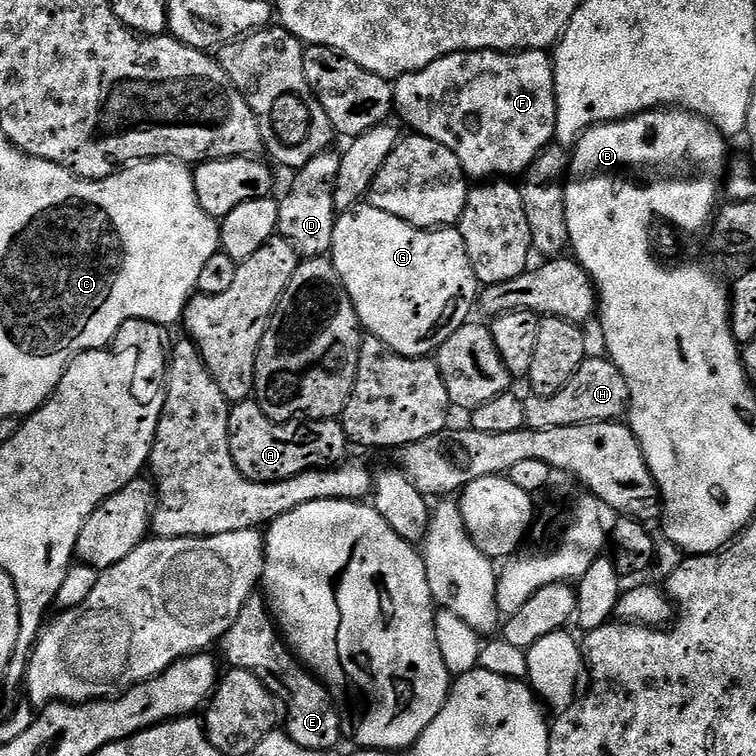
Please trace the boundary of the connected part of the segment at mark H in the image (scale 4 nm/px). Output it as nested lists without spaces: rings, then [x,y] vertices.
[[[592,354],[585,358],[582,366],[578,366],[574,378],[570,378],[570,382],[566,382],[566,386],[562,386],[562,390],[558,390],[558,394],[550,394],[549,396],[529,395],[530,398],[527,397],[524,400],[527,427],[534,430],[554,430],[558,426],[578,426],[579,424],[606,422],[607,420],[619,421],[628,411],[626,378],[622,378],[622,370],[618,370],[616,364],[603,355],[600,356]]]

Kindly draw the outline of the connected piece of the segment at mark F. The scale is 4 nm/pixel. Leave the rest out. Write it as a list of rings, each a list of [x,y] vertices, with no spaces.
[[[538,48],[526,52],[455,52],[440,56],[422,70],[399,76],[392,84],[392,102],[395,115],[400,115],[415,135],[442,142],[446,150],[454,150],[464,175],[476,182],[523,177],[556,139],[558,106],[552,56]]]

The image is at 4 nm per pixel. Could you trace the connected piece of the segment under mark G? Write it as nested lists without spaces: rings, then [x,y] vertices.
[[[361,202],[348,212],[341,212],[337,215],[334,226],[334,242],[330,253],[332,265],[338,270],[338,278],[342,278],[342,286],[346,286],[346,294],[350,294],[354,310],[360,319],[360,327],[367,335],[378,338],[386,346],[390,346],[392,352],[397,352],[399,356],[415,356],[417,358],[428,358],[435,354],[442,342],[454,334],[454,330],[461,328],[463,324],[469,323],[468,316],[478,304],[478,281],[474,274],[474,266],[470,266],[470,254],[466,254],[466,242],[462,238],[459,227],[449,226],[446,228],[415,228],[402,218],[394,218],[394,214],[386,214],[378,210],[374,205]]]

